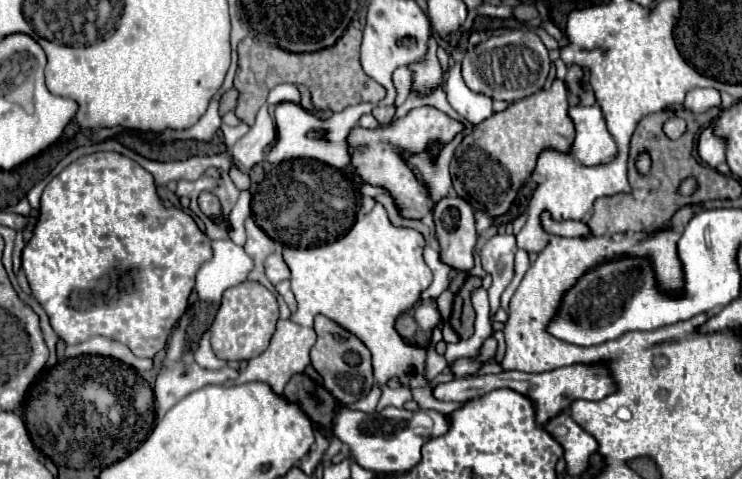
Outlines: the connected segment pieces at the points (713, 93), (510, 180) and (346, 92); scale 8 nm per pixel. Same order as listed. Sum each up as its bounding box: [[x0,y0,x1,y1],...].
[[684,88,720,112],[450,78,574,218],[234,28,386,126]]

